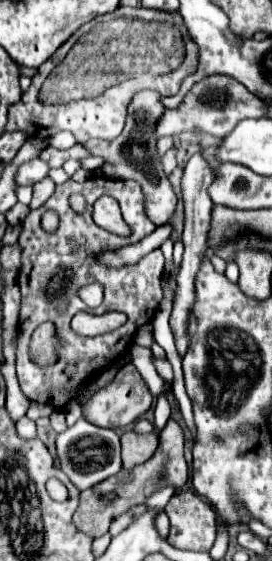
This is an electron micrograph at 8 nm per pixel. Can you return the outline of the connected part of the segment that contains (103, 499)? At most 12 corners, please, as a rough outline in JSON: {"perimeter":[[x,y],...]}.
{"perimeter":[[168,420],[158,450],[80,494],[78,530],[98,538],[162,482],[188,478],[182,428]]}

